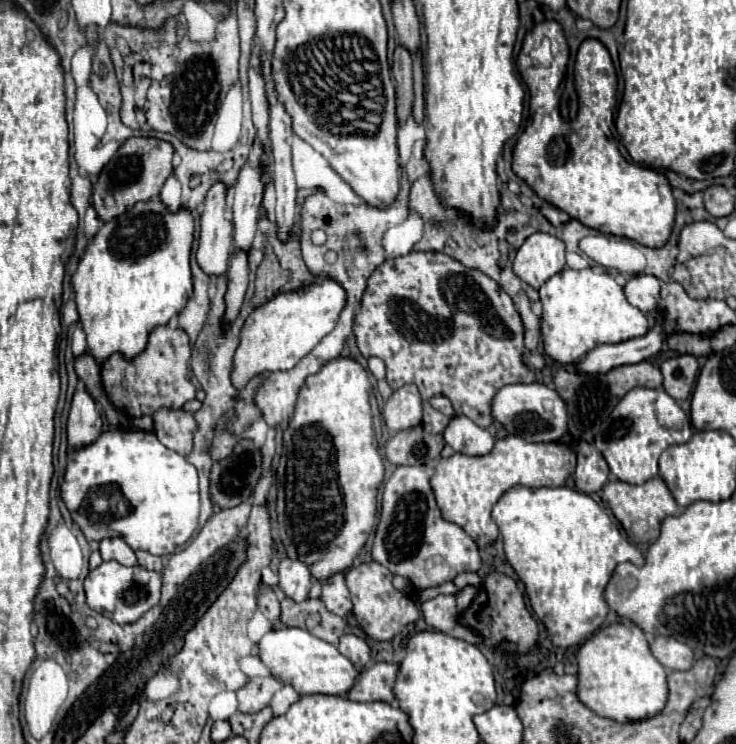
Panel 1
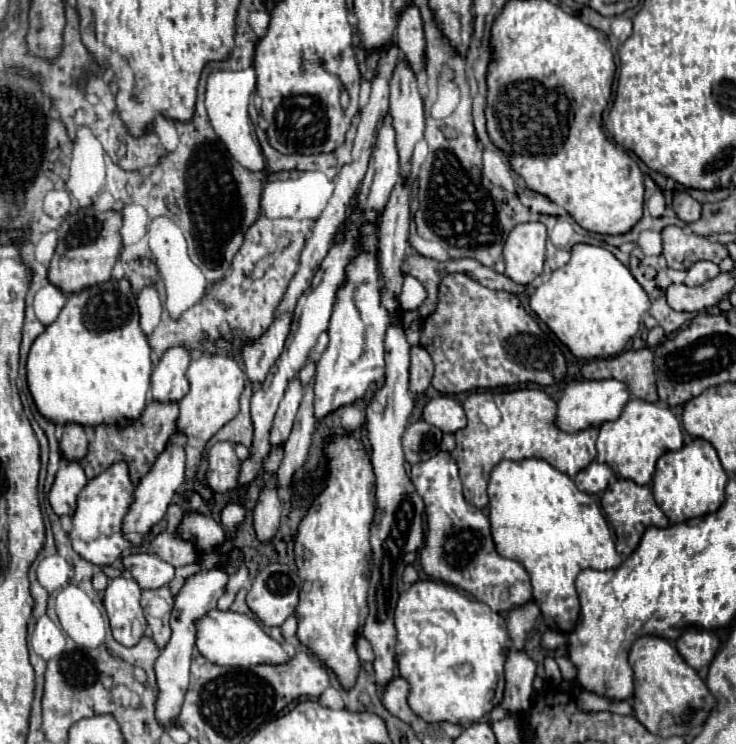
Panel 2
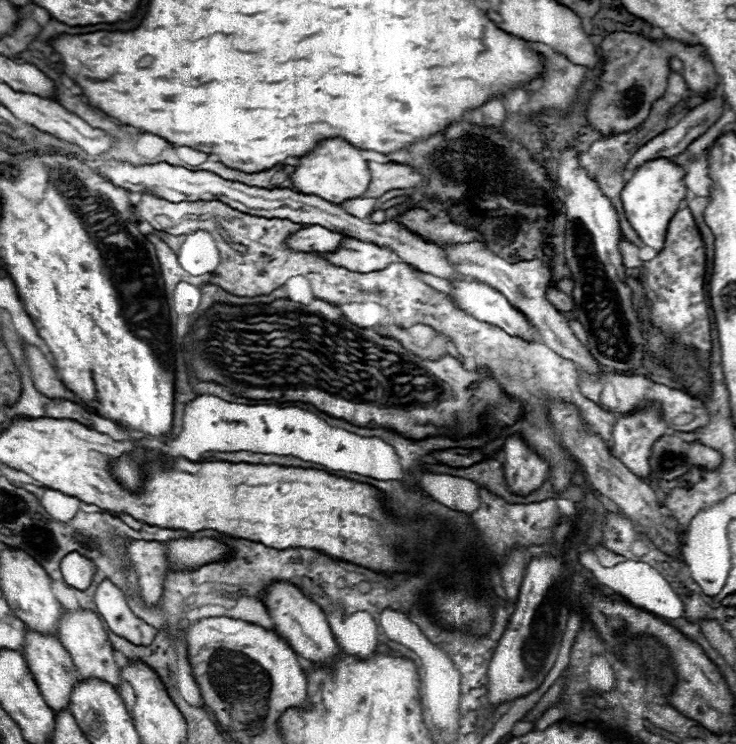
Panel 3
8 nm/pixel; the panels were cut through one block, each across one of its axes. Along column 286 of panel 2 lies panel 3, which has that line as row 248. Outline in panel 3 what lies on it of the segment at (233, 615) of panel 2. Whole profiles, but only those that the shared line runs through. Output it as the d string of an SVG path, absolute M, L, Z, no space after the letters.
M656 158L648 160L638 168L630 180L626 182L620 198L622 206L626 210L626 218L636 230L636 234L642 238L642 242L654 250L660 250L664 246L664 236L668 230L668 224L672 216L682 208L686 198L686 186L684 186L684 168L674 164L668 158Z

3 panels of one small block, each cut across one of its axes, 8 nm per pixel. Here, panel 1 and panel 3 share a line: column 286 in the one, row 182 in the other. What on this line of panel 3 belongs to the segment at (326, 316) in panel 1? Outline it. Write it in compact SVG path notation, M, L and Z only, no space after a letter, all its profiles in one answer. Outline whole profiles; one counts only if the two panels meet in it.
M326 138L314 146L314 150L306 156L298 158L300 164L290 174L294 188L302 194L320 196L332 204L342 204L346 200L354 200L362 196L370 184L368 164L360 158L360 150L342 138Z

